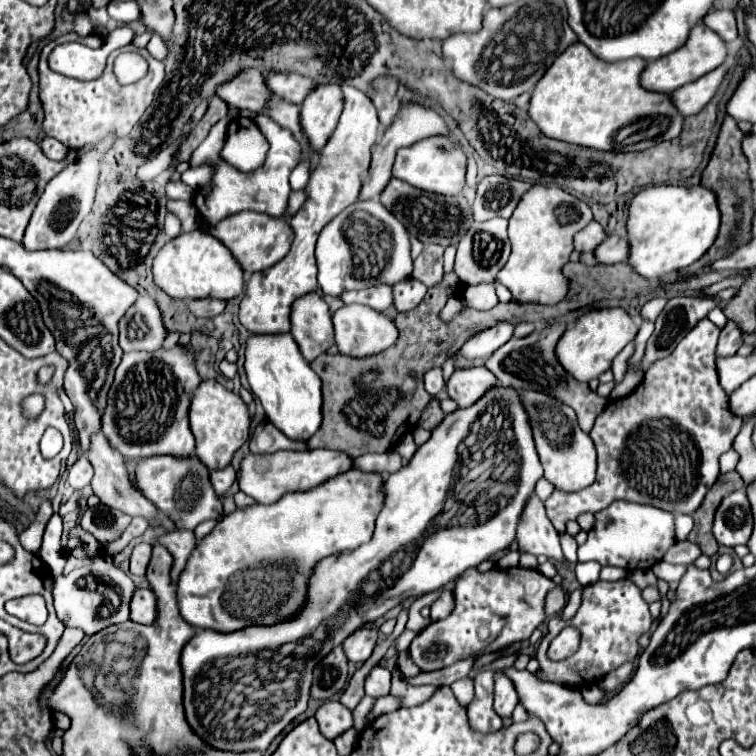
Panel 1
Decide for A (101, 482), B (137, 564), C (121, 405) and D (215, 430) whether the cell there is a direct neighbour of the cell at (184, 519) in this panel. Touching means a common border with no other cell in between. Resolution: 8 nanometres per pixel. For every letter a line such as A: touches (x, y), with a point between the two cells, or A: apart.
A: touches (144, 495)
B: apart
C: touches (165, 454)
D: touches (202, 461)

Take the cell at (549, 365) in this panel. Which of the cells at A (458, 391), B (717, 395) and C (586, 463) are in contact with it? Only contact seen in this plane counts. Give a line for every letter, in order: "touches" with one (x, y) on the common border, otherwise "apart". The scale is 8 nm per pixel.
A: touches (493, 374)
B: touches (599, 415)
C: touches (560, 402)

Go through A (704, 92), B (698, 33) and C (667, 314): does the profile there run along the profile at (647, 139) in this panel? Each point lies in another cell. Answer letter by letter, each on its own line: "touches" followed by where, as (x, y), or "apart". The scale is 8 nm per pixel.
A: touches (676, 106)
B: touches (645, 87)
C: apart

